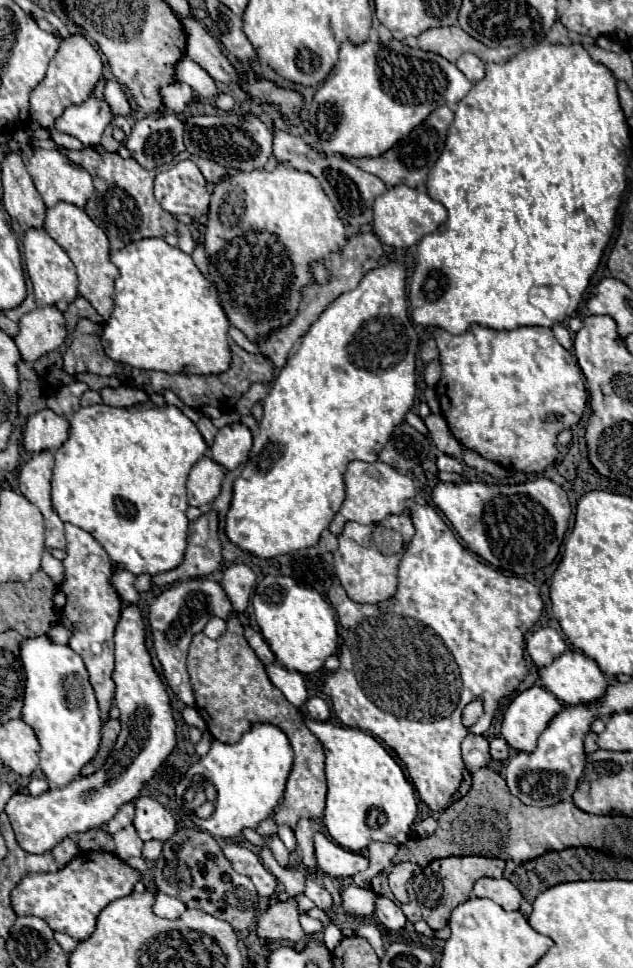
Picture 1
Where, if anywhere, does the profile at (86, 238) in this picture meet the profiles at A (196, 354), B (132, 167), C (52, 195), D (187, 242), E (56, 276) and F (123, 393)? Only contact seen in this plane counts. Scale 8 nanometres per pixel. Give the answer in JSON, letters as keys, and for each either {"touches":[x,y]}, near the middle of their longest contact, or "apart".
{"A":{"touches":[114,284]},"B":{"touches":[98,226]},"C":{"touches":[68,202]},"D":"apart","E":{"touches":[67,255]},"F":"apart"}

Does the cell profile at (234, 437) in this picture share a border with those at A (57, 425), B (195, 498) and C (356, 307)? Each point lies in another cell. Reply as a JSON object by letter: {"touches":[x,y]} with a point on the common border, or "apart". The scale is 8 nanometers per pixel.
{"A":"apart","B":{"touches":[216,463]},"C":{"touches":[249,450]}}

